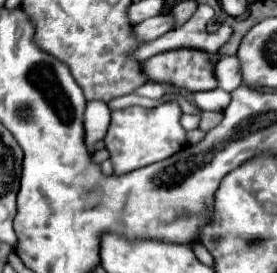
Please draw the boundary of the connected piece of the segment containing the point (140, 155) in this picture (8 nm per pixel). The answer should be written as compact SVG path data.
M172 100L160 104L156 108L142 108L142 106L128 106L124 110L114 110L110 128L104 136L106 150L110 152L110 162L114 166L114 174L122 176L136 168L154 164L176 154L180 148L186 146L186 130L180 126L180 106Z

